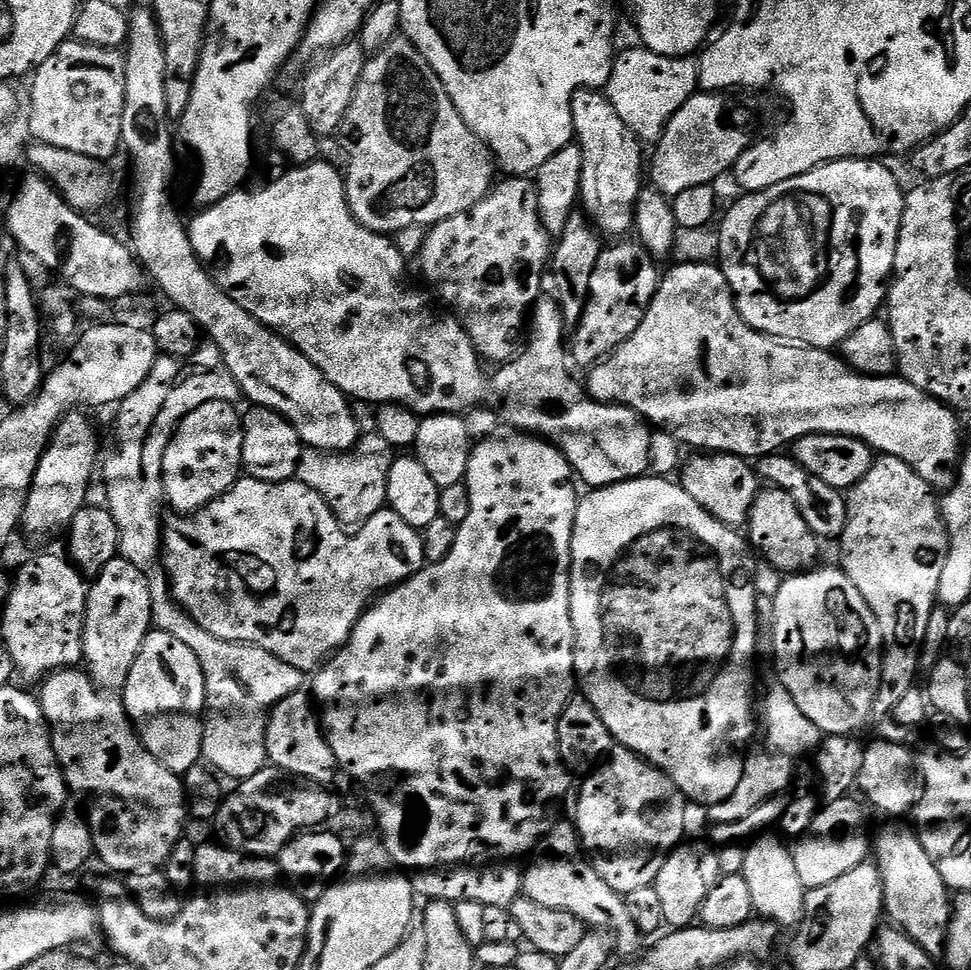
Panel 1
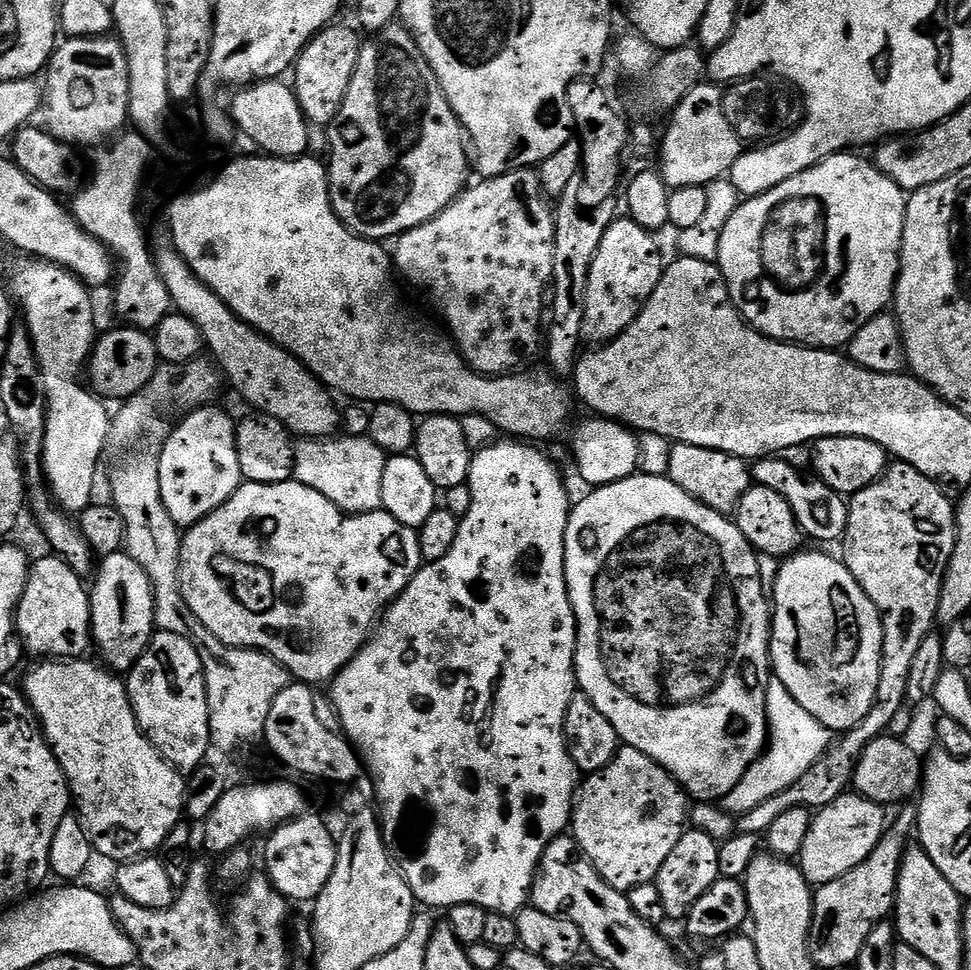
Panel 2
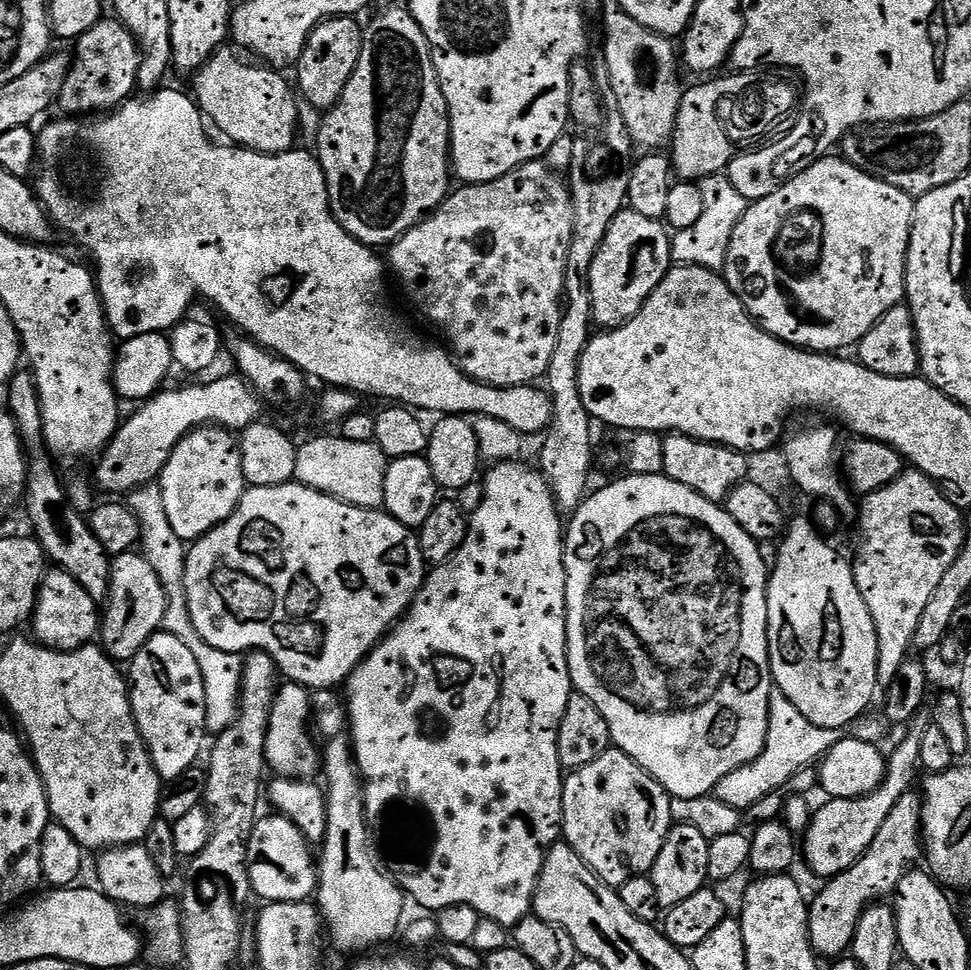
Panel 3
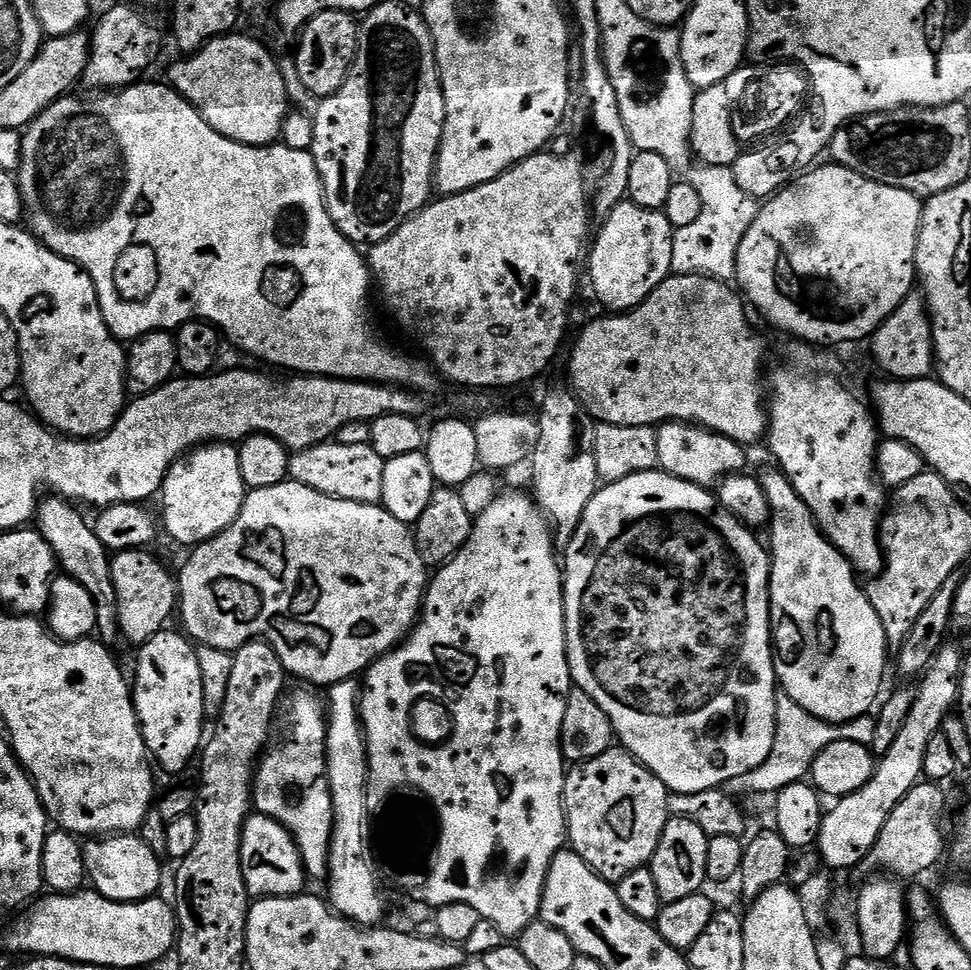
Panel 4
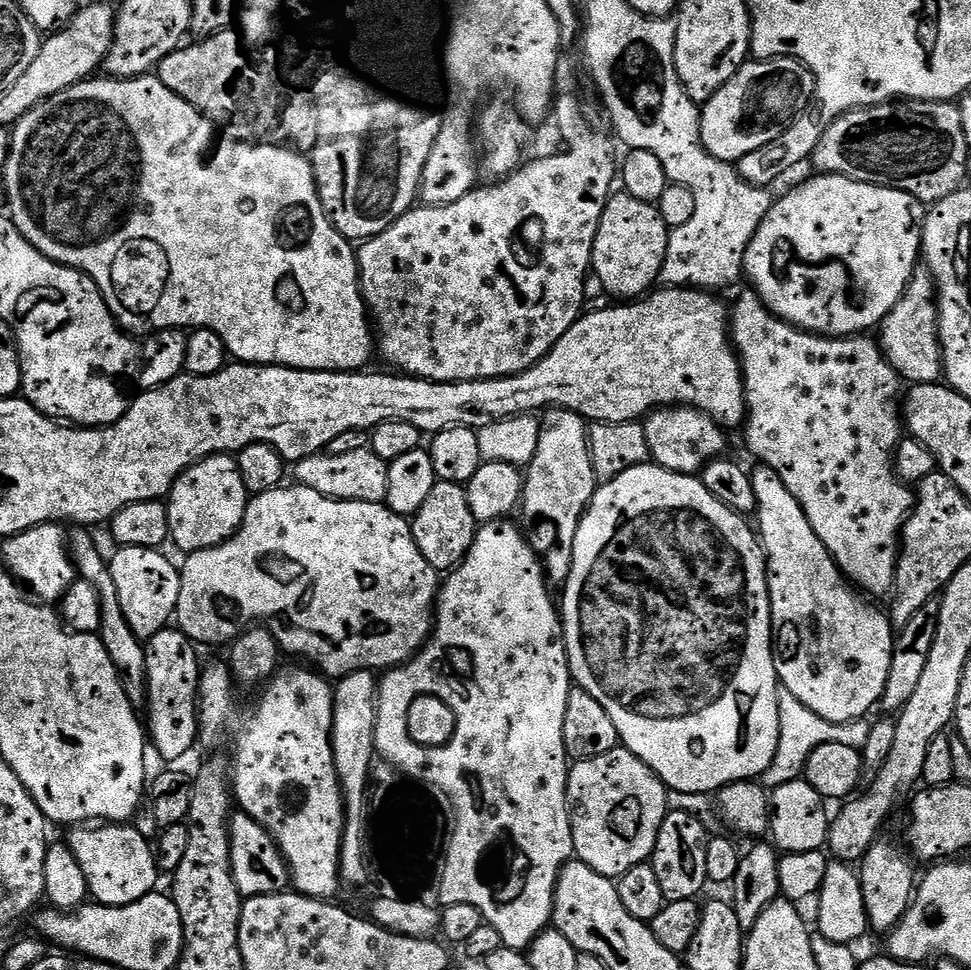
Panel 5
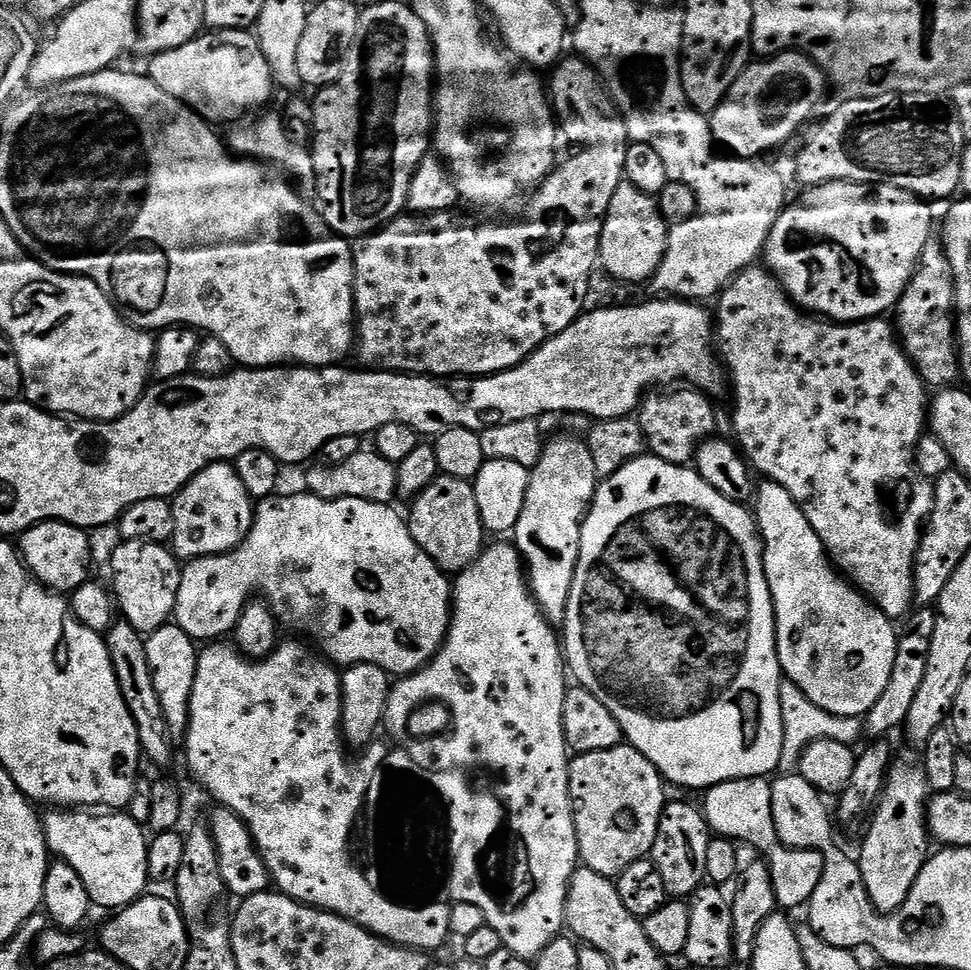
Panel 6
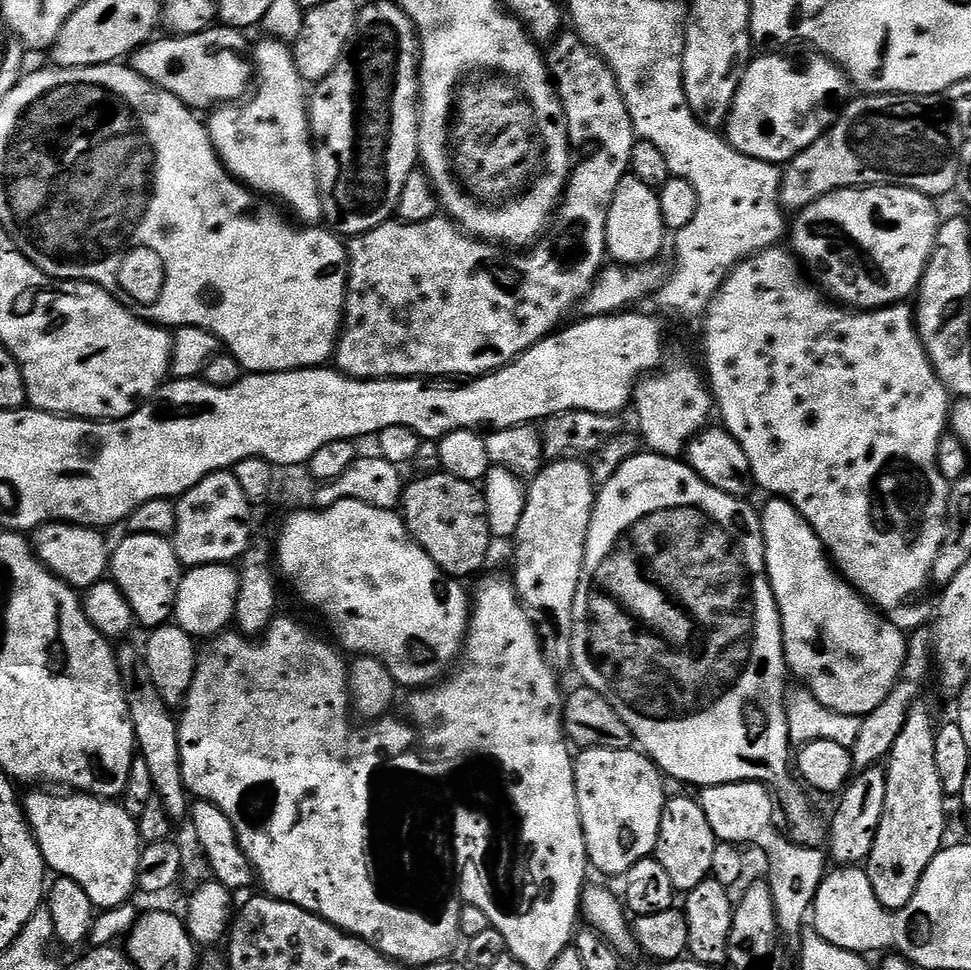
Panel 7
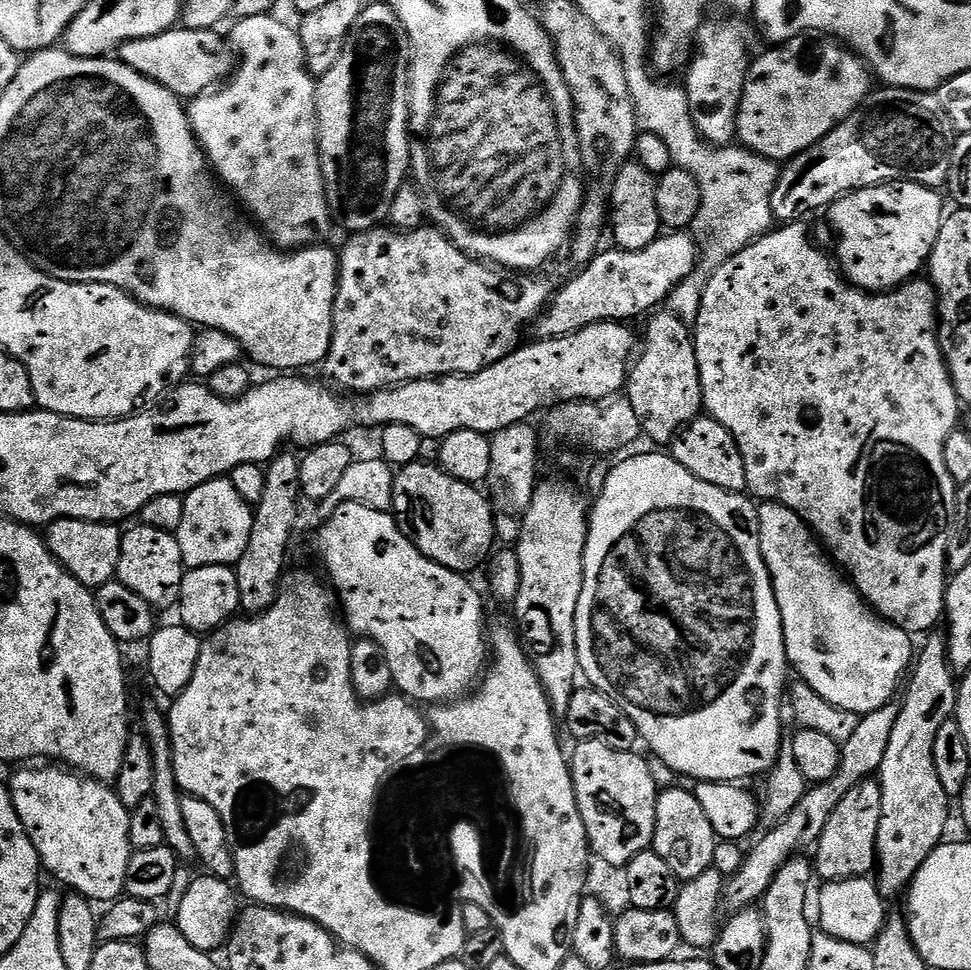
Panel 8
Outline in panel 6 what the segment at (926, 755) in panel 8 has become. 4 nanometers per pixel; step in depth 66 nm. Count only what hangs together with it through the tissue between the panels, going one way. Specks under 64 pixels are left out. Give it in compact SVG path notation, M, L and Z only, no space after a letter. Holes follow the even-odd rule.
M897 759L888 769L884 793L870 817L868 833L864 836L864 845L858 855L866 894L880 913L896 912L902 907L914 889L919 872L930 857L930 833L926 815L929 799L930 789L923 763Z

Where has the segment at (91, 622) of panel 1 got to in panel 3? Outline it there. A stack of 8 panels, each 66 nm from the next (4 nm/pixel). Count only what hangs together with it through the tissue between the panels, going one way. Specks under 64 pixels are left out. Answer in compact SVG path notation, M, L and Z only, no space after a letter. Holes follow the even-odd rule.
M139 551L124 552L112 560L108 599L102 612L102 647L113 660L131 662L154 633L161 631L168 596L154 567Z

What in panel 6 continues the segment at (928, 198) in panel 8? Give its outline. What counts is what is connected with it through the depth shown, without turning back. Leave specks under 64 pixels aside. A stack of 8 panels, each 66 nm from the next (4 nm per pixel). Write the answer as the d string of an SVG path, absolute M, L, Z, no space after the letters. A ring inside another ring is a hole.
M834 182L833 184L823 184L805 191L803 194L805 196L801 204L796 204L793 208L792 205L785 207L778 222L774 222L774 230L770 230L770 238L765 242L762 253L763 263L768 271L775 276L785 294L788 295L788 299L805 313L837 324L854 324L861 320L874 320L891 313L900 301L901 294L906 290L917 264L920 263L920 255L923 254L924 247L933 239L932 212L928 209L931 207L919 196L911 196L909 192L903 192L900 188L891 188L888 184L869 186L867 184Z

